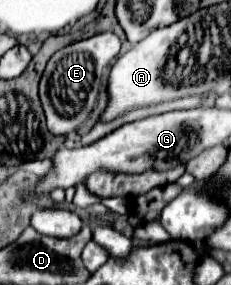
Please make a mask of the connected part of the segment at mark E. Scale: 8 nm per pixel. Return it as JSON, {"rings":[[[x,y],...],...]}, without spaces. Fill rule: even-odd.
{"rings":[[[100,33],[84,41],[76,41],[58,53],[50,57],[42,81],[40,81],[40,101],[48,119],[48,129],[54,135],[74,133],[92,113],[100,83],[102,83],[102,71],[106,65],[110,65],[118,55],[118,37],[114,33]]]}

